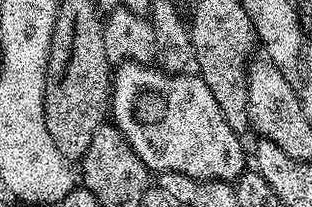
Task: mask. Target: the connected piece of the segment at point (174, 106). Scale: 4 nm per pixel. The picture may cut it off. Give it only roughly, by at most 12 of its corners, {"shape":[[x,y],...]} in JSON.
{"shape":[[123,63],[108,111],[151,172],[247,170],[197,74]]}

